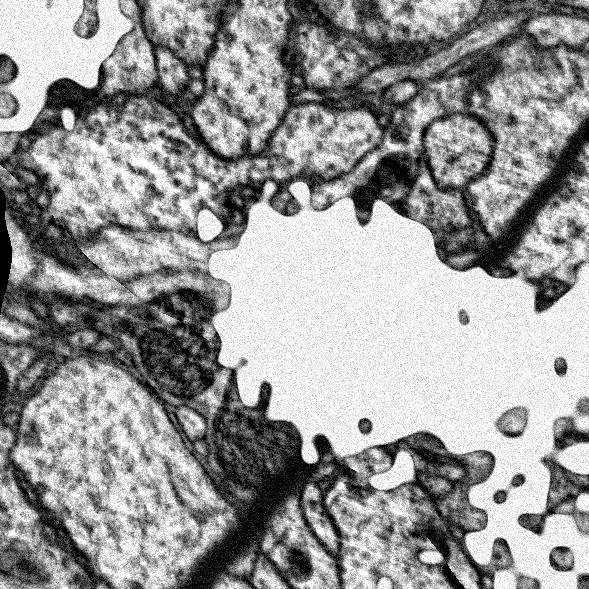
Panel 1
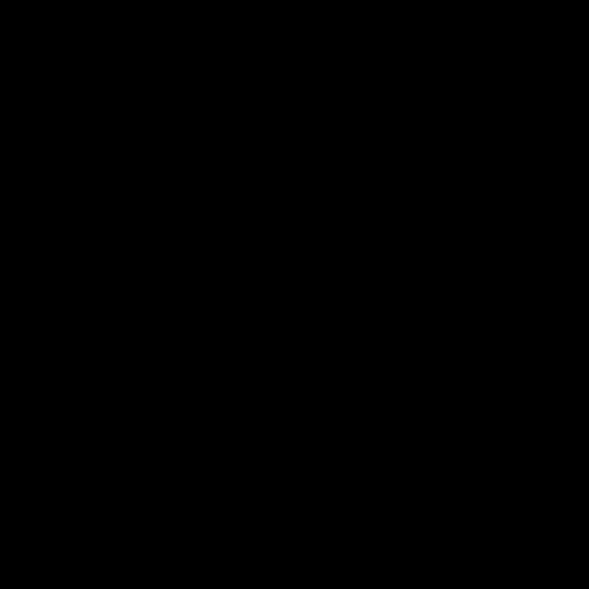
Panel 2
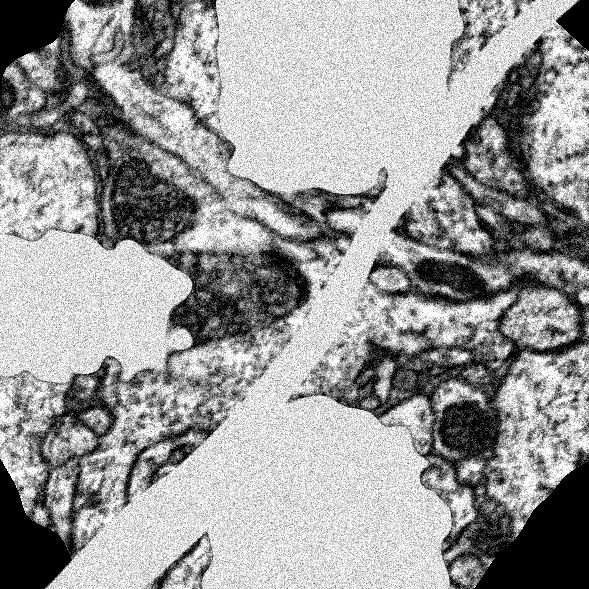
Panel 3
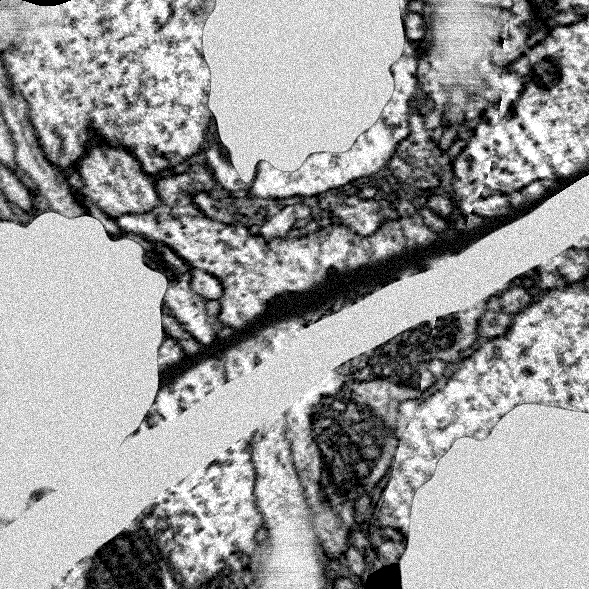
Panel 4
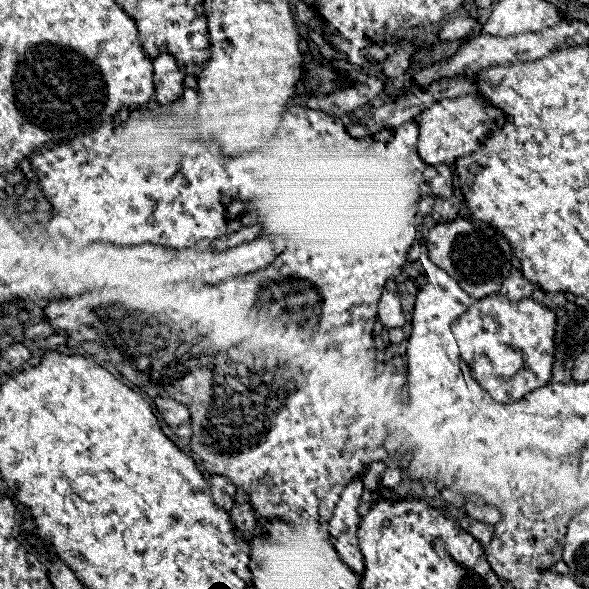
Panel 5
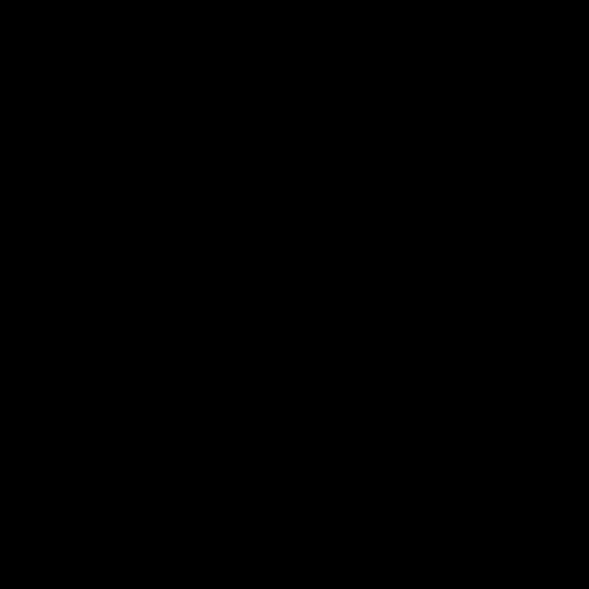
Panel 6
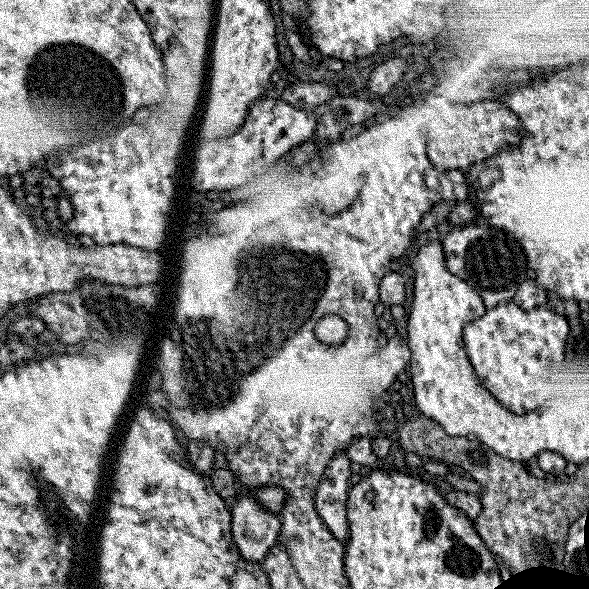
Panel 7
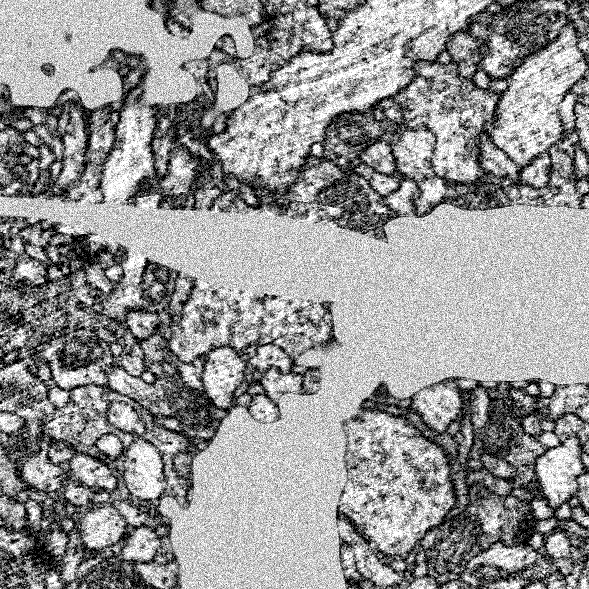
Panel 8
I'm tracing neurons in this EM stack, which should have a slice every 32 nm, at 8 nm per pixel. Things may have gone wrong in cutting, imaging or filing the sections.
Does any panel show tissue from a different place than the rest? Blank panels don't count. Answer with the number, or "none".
8

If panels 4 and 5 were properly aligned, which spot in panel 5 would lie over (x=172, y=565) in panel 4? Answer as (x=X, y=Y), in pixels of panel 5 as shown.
(x=58, y=143)

